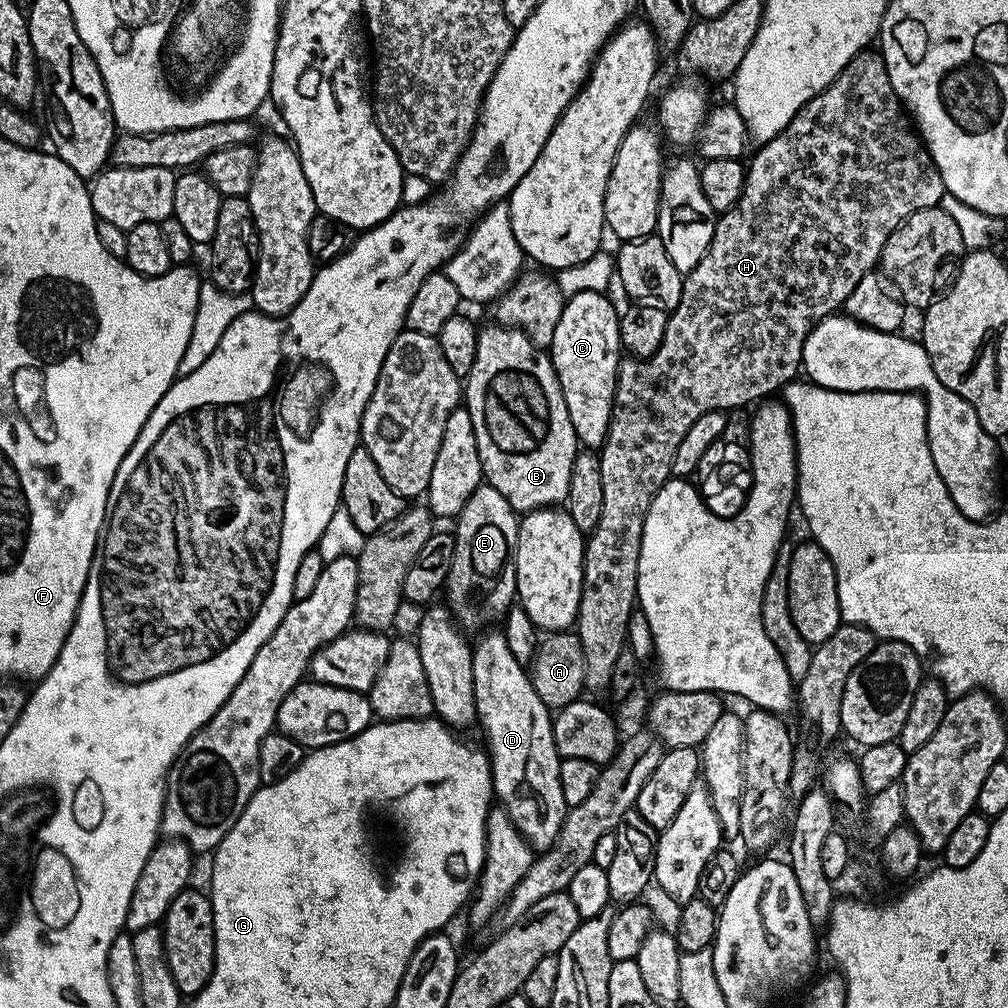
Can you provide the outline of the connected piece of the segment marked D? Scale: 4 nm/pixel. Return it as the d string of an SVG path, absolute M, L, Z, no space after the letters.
M488 630L472 650L474 670L474 702L479 727L484 727L488 739L486 751L492 766L492 791L495 799L508 811L508 817L537 853L546 851L558 838L564 816L568 813L566 798L562 798L562 782L558 778L561 754L556 739L553 713L542 702L538 690L534 690L529 669L510 654L503 631Z

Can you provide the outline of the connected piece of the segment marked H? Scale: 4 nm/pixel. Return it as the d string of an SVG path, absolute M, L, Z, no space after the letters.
M876 50L859 52L836 75L834 82L830 82L830 86L826 86L823 92L810 98L810 102L806 102L806 106L802 106L802 110L794 114L791 122L773 140L765 140L757 148L760 149L757 150L756 157L750 162L747 161L744 189L738 202L730 210L719 213L714 238L702 262L698 262L698 266L694 266L694 270L690 270L684 276L682 298L678 306L671 309L666 326L666 338L662 338L662 346L658 346L658 350L649 360L624 358L620 361L620 369L616 375L610 430L606 434L604 445L598 449L602 466L602 518L598 518L598 526L594 526L594 530L586 536L582 598L574 625L576 636L582 642L582 658L586 662L584 686L589 693L592 691L604 694L609 691L614 664L618 654L621 654L622 648L628 643L630 614L638 608L636 599L638 554L642 550L642 530L646 526L646 514L660 487L672 476L674 450L678 450L686 430L690 430L690 426L694 426L694 421L702 418L702 414L710 414L710 410L727 413L732 408L752 406L771 397L768 396L771 392L779 393L785 386L793 383L801 371L804 343L813 326L843 309L846 298L850 298L851 292L854 291L854 286L858 286L858 282L862 282L862 278L879 265L880 255L886 246L886 238L894 234L894 230L906 217L918 210L937 207L940 199L946 194L942 174L936 169L932 155L925 148L923 139L918 135L909 113L900 103L894 86L890 86L890 74L886 70L886 62Z

